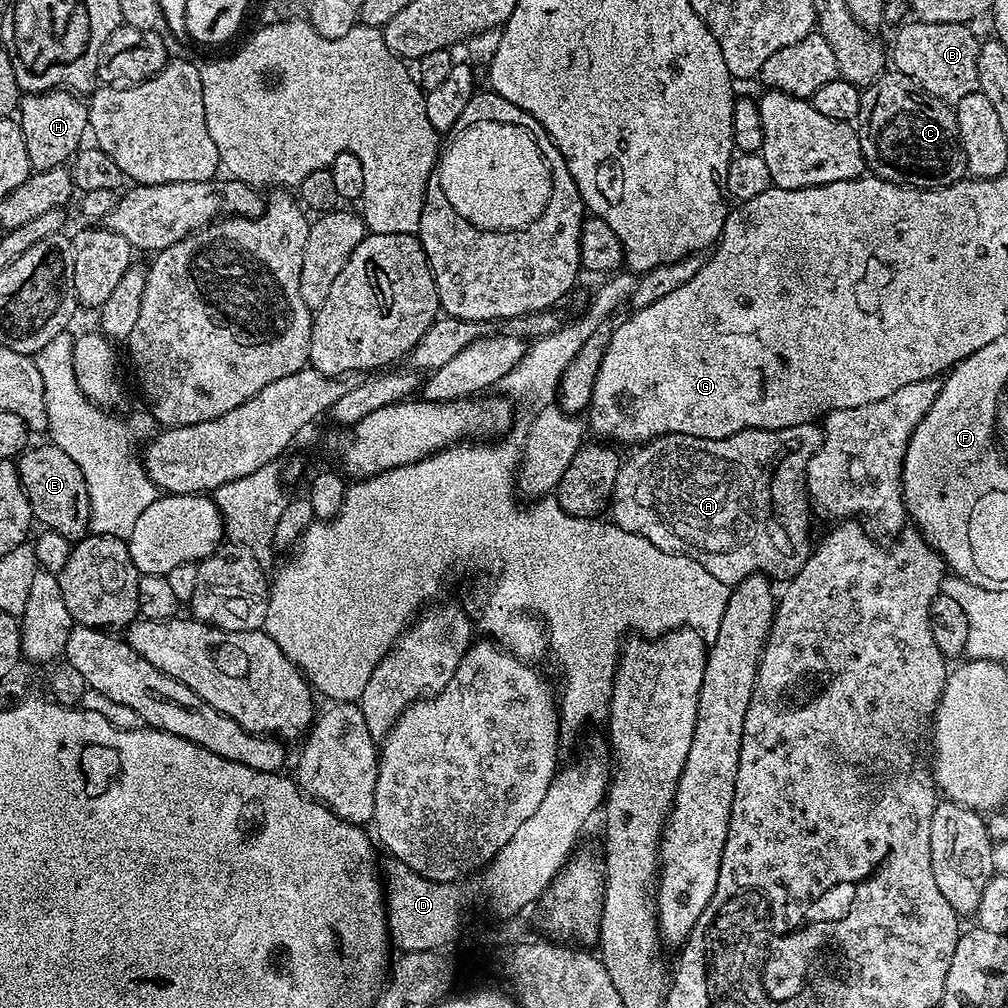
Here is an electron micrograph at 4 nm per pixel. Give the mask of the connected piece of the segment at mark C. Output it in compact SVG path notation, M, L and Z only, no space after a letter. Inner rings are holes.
M885 70L873 84L861 91L854 127L860 139L867 171L879 180L888 180L891 184L906 188L945 188L968 176L955 107L922 90L922 86L918 86L918 82L906 74Z

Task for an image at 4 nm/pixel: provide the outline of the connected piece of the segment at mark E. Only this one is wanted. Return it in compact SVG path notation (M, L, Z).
M51 442L40 444L37 448L29 446L20 453L15 466L37 525L44 524L40 526L49 532L62 534L62 538L69 542L82 540L89 535L92 511L86 478L82 478L82 470L78 470L74 458L70 458L66 450Z

